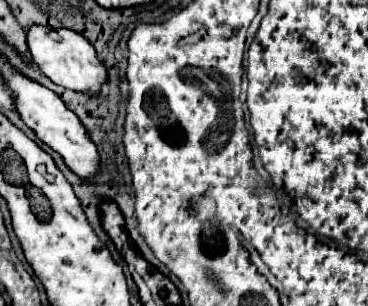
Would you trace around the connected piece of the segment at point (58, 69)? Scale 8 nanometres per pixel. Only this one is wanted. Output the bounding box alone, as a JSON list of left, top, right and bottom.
[28,27,108,97]

